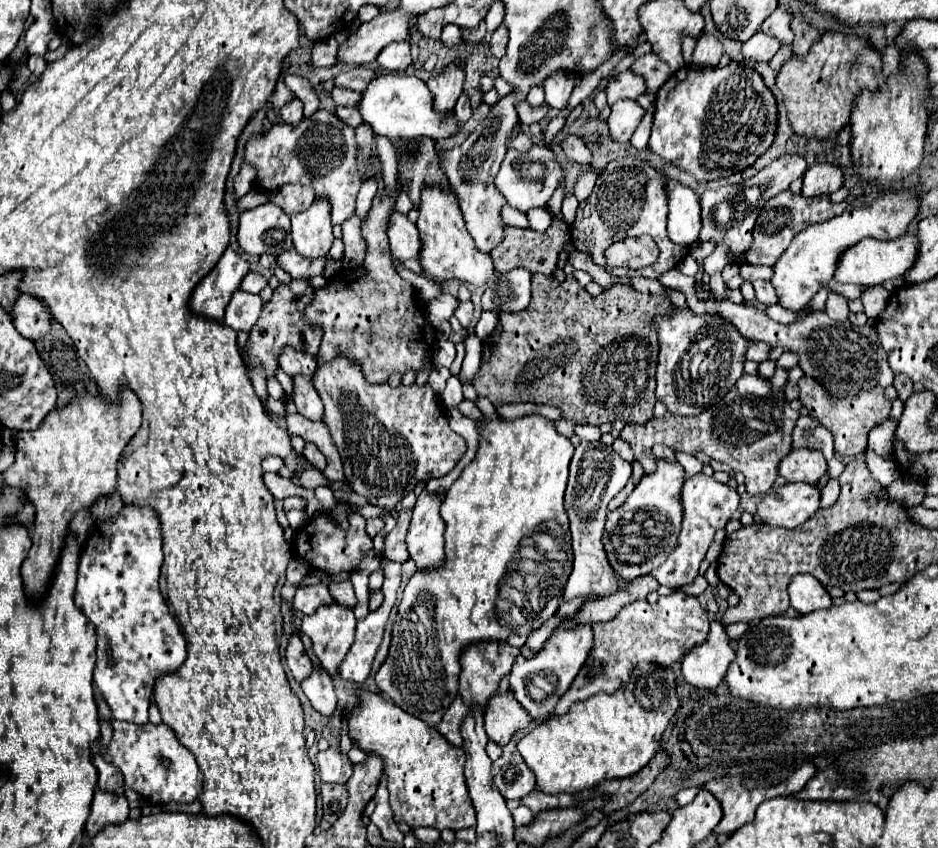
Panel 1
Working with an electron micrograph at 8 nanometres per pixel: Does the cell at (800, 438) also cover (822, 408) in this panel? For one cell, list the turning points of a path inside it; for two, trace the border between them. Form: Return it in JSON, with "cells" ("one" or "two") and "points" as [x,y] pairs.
{"cells":"two","points":[[808,415],[817,419],[821,426],[831,431],[834,438],[834,449],[839,457]]}

